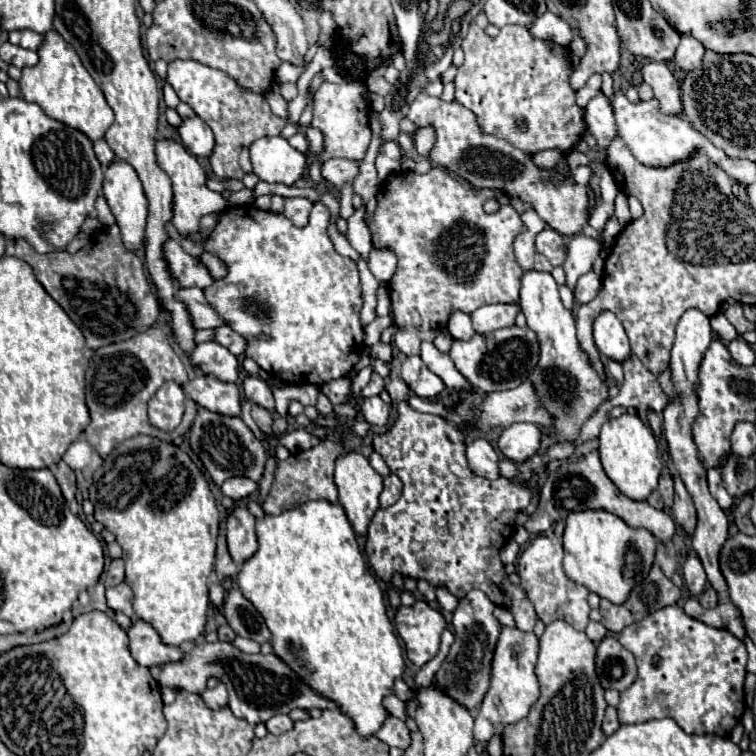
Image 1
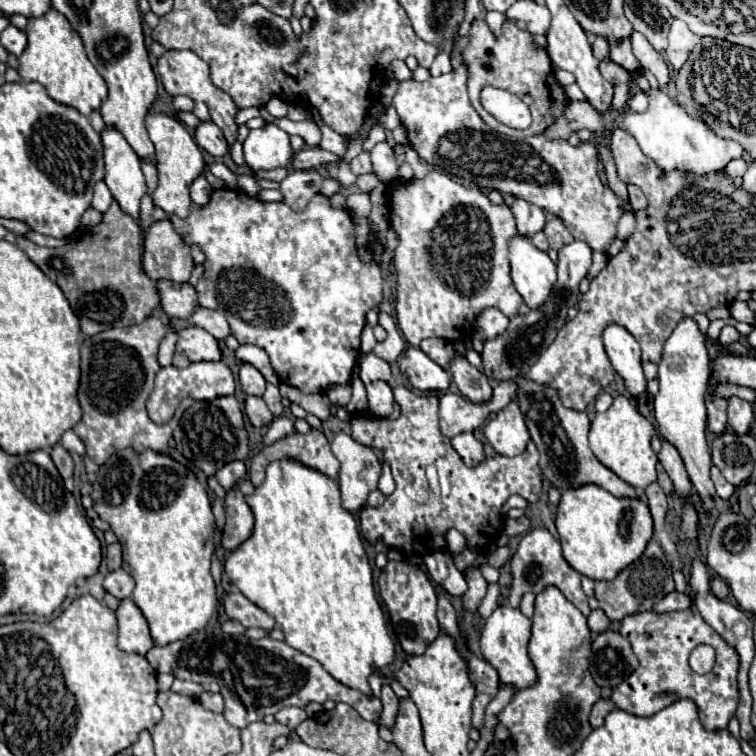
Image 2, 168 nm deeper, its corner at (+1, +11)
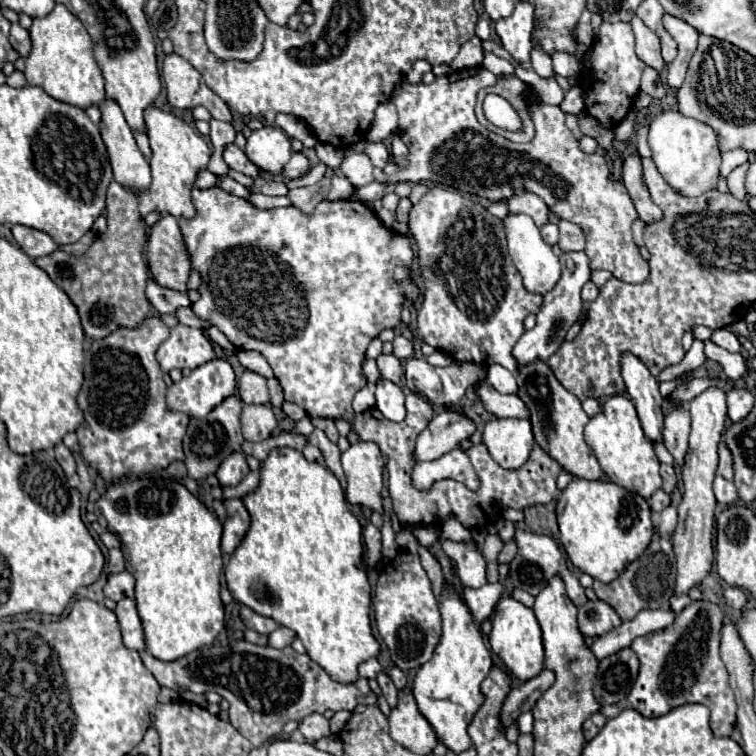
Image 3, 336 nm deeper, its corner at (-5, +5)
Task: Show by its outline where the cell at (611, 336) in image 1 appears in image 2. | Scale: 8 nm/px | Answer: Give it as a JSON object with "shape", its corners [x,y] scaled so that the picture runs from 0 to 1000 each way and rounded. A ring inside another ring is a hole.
{"shape":[[[806,430],[798,440],[798,454],[811,488],[827,507],[827,515],[835,525],[851,533],[856,528],[856,501],[851,496],[848,462],[840,446],[819,430]]]}

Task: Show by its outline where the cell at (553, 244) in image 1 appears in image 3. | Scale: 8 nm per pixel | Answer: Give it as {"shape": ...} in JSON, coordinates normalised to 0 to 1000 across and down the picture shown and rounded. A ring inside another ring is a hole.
{"shape":[[[739,292],[739,329],[742,332],[771,332],[774,308],[755,292]]]}

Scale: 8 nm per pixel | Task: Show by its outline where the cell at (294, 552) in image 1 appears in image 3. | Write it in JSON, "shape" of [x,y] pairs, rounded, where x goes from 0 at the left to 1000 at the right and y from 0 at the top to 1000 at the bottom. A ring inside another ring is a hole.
{"shape":[[[374,591],[374,594],[361,594],[356,599],[356,604],[345,612],[345,639],[343,639],[343,647],[332,655],[324,655],[321,657],[321,665],[329,668],[329,681],[332,681],[332,697],[327,702],[327,708],[321,710],[319,721],[311,726],[311,731],[306,734],[300,750],[298,750],[298,766],[300,766],[300,776],[306,782],[306,787],[332,803],[335,808],[340,808],[343,813],[348,816],[358,816],[364,819],[369,827],[390,835],[390,840],[398,845],[398,851],[403,853],[403,861],[406,866],[422,877],[435,893],[438,898],[443,898],[446,903],[470,903],[475,898],[475,890],[472,890],[472,882],[475,877],[491,872],[491,869],[499,869],[504,864],[504,853],[499,851],[499,845],[493,843],[493,835],[491,835],[491,816],[488,816],[488,808],[491,808],[491,771],[488,771],[488,763],[485,763],[485,755],[483,755],[483,747],[480,747],[480,713],[478,713],[478,692],[475,687],[459,673],[459,665],[456,665],[456,655],[454,655],[454,644],[451,639],[446,636],[446,631],[427,615],[422,612],[411,612],[406,610],[398,597],[390,597],[390,594],[382,594],[382,591]]]}

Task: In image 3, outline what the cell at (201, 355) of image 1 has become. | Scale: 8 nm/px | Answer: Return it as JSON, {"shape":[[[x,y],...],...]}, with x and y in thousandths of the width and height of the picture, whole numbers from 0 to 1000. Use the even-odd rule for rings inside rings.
{"shape":[[[231,430],[224,448],[208,462],[208,478],[218,493],[245,485],[261,488],[284,472],[279,448],[266,435],[253,435],[247,430]]]}

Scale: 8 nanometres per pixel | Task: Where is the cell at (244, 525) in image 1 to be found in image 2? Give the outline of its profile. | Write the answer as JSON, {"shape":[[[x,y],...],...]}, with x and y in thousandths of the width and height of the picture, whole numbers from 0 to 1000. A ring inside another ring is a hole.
{"shape":[[[303,647],[298,655],[298,697],[292,721],[300,729],[313,726],[319,716],[324,716],[335,702],[335,679],[324,665],[324,657],[316,647]]]}

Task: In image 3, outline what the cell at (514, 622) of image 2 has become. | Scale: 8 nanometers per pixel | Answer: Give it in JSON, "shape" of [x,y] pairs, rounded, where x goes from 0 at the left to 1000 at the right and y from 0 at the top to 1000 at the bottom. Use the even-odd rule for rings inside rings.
{"shape":[[[679,790],[663,792],[655,803],[655,813],[652,813],[652,832],[644,840],[649,861],[663,869],[663,874],[668,877],[671,888],[689,901],[705,898],[708,893],[713,893],[713,888],[718,888],[718,853],[716,853],[716,829],[708,819],[705,806],[694,803],[692,798],[681,795]]]}

